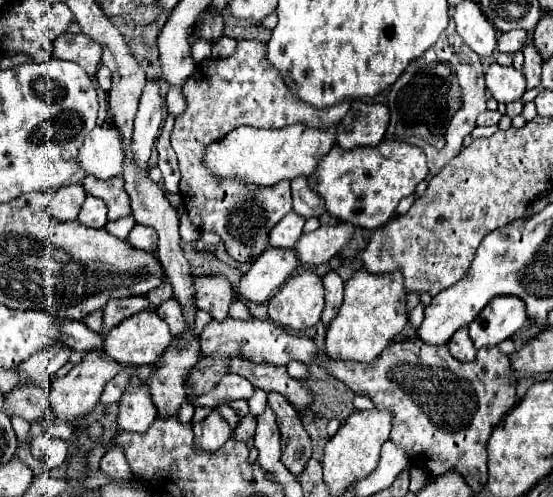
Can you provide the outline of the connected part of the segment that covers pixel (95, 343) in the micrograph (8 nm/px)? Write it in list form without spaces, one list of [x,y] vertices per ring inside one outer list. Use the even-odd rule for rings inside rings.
[[[60,320],[60,336],[72,350],[84,354],[88,350],[102,350],[102,336],[88,330],[86,324],[78,320]]]

